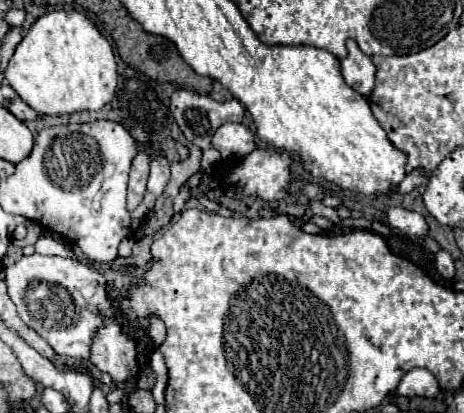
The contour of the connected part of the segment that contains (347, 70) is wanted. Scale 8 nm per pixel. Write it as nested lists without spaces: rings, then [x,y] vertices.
[[[347,40],[347,56],[339,58],[343,80],[359,94],[369,96],[375,82],[375,66],[369,56],[365,56],[353,40]]]

